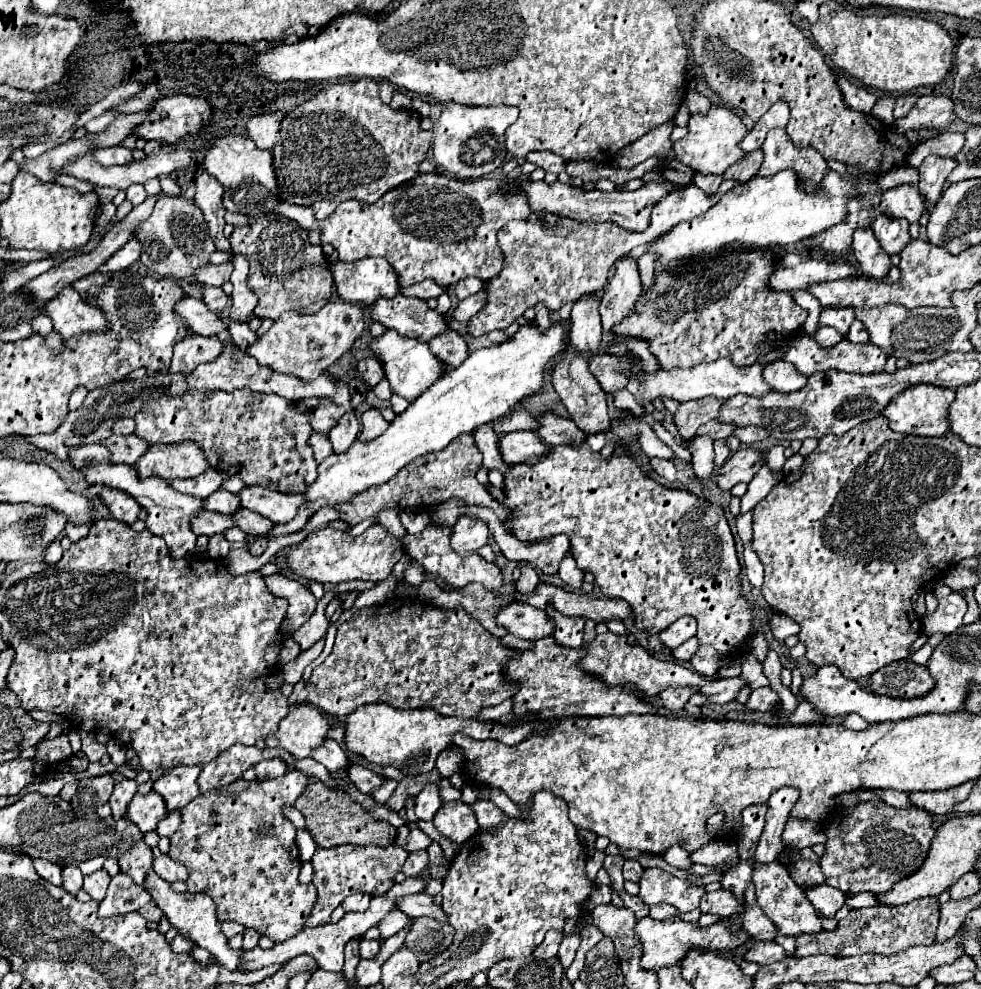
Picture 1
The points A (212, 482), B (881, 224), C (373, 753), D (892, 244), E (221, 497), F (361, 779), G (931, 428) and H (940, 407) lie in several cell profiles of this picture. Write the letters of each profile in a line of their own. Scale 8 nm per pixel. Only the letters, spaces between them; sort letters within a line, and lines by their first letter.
A
B D
C
E
F
G H

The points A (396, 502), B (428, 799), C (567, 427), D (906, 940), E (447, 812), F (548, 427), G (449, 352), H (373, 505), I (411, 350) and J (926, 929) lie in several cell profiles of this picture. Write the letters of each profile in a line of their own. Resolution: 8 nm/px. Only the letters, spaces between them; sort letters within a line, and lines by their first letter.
A H
B
C F
D J
E
G
I

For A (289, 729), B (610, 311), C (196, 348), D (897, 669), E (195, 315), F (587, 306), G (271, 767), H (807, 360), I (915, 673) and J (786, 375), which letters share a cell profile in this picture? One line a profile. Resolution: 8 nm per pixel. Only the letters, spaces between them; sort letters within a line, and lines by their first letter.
A
B
C
D I
E
F
G
H
J

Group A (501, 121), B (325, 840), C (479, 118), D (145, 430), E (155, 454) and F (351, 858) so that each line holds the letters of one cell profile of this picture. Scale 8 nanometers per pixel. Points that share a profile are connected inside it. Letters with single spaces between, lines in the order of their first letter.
A C
B
D
E
F

